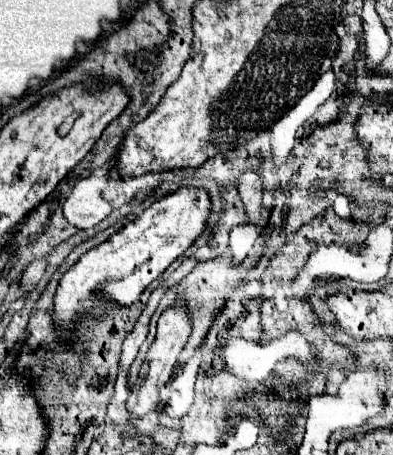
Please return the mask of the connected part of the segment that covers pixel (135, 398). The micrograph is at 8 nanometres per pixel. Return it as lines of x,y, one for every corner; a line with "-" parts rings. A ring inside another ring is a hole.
178,302
176,306
170,306
166,308
166,312
162,312
162,316
158,318
158,332
156,332
156,338
144,358
144,364
142,364
142,370
138,374
138,380
136,384
132,386
132,392
130,392
130,398
126,402
126,410
130,414
132,420
138,420
142,416
146,416
148,412
156,410
158,404
160,404
160,394
158,390
164,388
174,372
174,366
178,362
178,356
180,352
184,350
184,344
188,342
188,336
192,332
192,320
190,320
190,310
188,308
182,308
182,302

